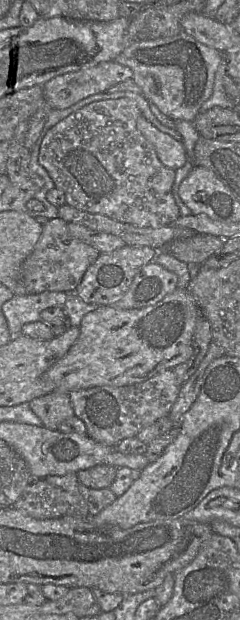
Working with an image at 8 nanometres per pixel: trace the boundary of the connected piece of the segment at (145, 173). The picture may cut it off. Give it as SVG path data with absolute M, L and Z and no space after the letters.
M128 98L101 100L88 104L82 109L70 114L46 133L40 146L38 162L48 172L55 187L64 193L67 205L91 214L104 215L113 220L132 224L140 228L161 228L170 226L181 216L179 208L172 195L175 171L165 167L160 162L154 147L137 129L136 121L140 115L141 111L137 104Z

